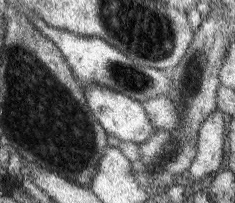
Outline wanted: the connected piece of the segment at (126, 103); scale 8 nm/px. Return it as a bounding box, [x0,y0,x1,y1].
[82,84,153,145]

